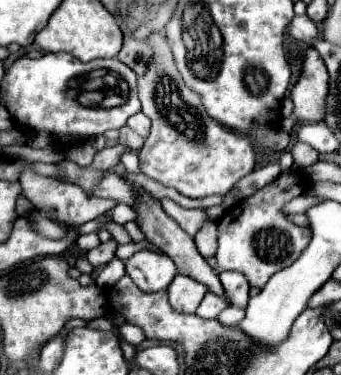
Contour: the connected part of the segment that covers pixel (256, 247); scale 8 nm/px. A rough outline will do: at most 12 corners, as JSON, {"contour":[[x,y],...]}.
{"contour":[[279,175],[217,221],[217,273],[261,289],[307,247],[307,227],[275,207],[307,193]]}

